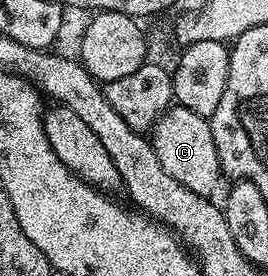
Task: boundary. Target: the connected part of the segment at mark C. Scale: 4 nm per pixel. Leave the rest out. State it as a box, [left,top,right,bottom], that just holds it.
[150,106,222,196]

